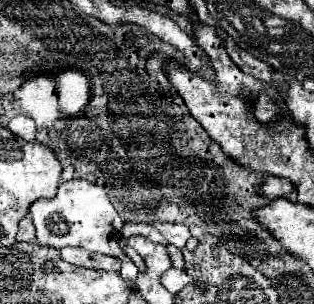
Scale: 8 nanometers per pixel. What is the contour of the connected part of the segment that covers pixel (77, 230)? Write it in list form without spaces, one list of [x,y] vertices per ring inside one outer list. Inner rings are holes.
[[[70,180],[62,182],[58,186],[58,192],[54,198],[38,200],[30,206],[30,218],[36,226],[36,242],[42,246],[52,248],[64,248],[64,246],[82,246],[90,252],[100,252],[106,256],[116,256],[122,260],[120,276],[126,280],[130,288],[134,288],[134,280],[138,276],[136,264],[122,252],[120,232],[122,232],[122,218],[114,210],[106,190],[98,184],[92,184],[88,180]]]

